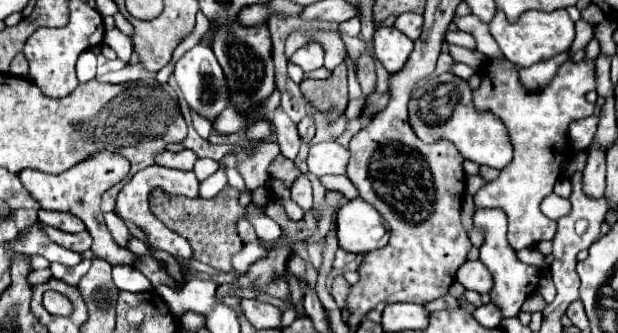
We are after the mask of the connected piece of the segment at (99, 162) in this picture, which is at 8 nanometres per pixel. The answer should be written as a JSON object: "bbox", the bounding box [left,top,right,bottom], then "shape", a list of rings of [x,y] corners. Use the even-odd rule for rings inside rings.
{"bbox":[18,150,136,266],"shape":[[[104,150],[104,152],[96,152],[92,154],[88,160],[82,160],[78,166],[72,166],[70,170],[54,176],[54,174],[44,174],[44,172],[38,172],[38,170],[22,170],[18,176],[20,176],[20,182],[24,184],[24,188],[32,194],[32,198],[36,202],[40,202],[40,206],[44,210],[62,210],[62,212],[70,212],[70,214],[76,214],[84,224],[86,224],[86,230],[92,234],[94,238],[94,244],[92,244],[92,252],[96,258],[102,258],[106,262],[110,262],[112,266],[114,264],[134,264],[134,258],[136,254],[132,254],[130,250],[124,250],[120,248],[106,224],[104,224],[104,216],[102,216],[102,210],[100,210],[100,198],[102,194],[112,188],[116,182],[124,180],[126,174],[130,170],[130,162],[116,154],[116,152],[110,152],[110,150]]]}

